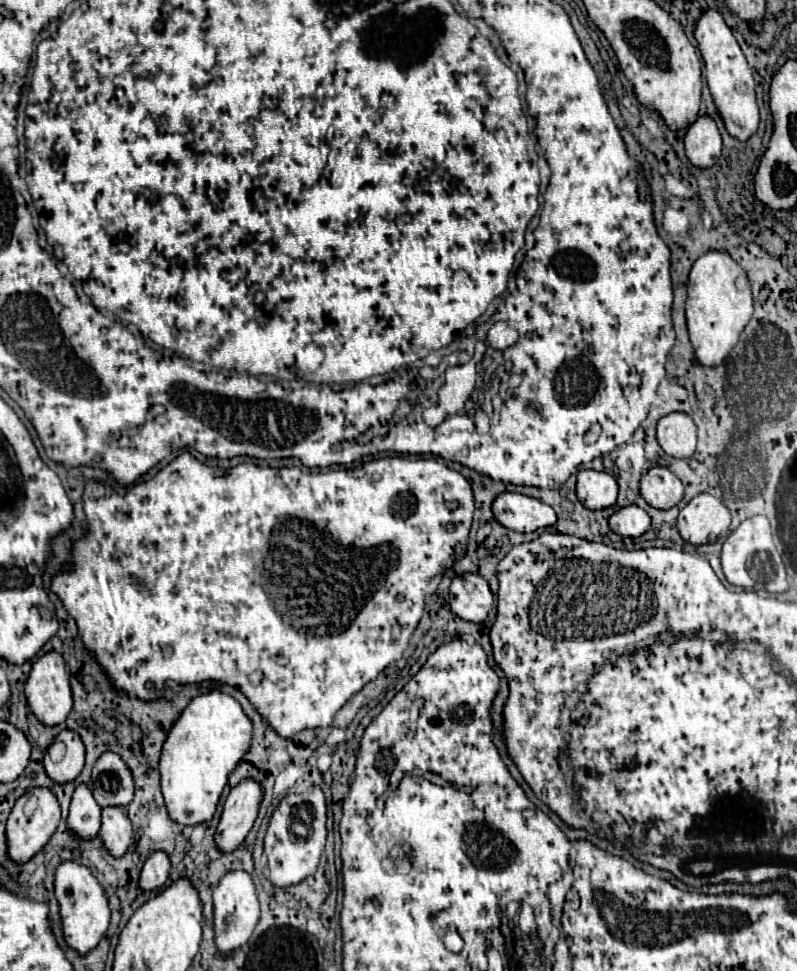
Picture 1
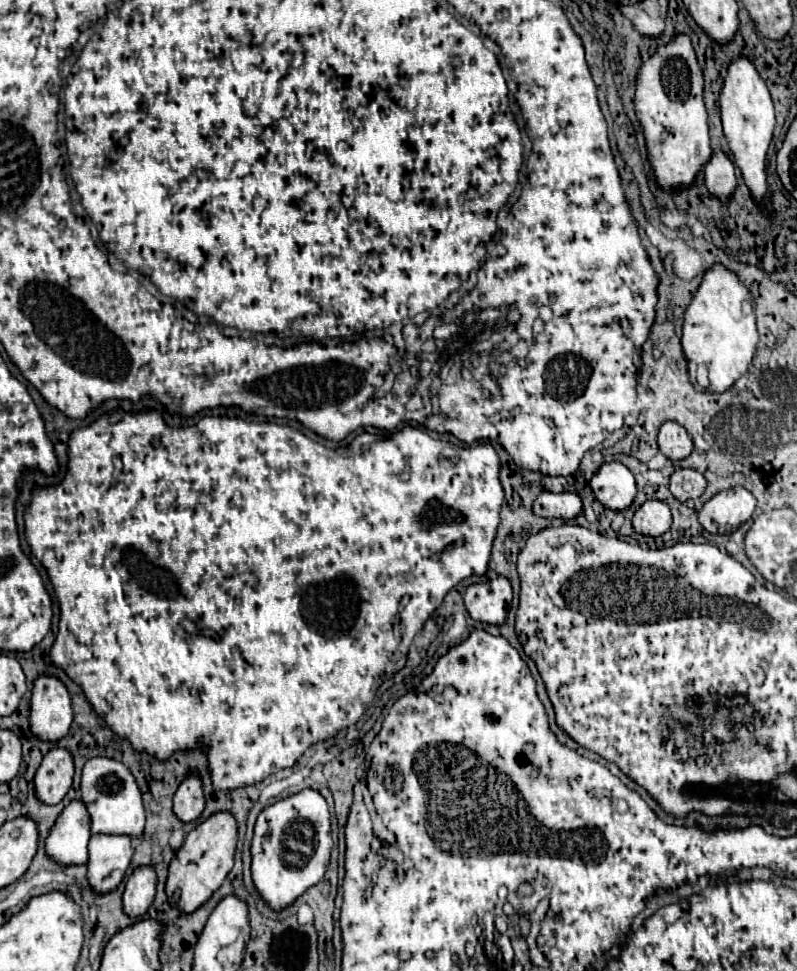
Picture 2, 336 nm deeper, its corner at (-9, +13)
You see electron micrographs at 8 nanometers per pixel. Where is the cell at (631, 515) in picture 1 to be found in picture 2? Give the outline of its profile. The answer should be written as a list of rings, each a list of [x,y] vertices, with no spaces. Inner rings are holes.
[[[645,501],[633,515],[633,529],[641,535],[663,535],[671,527],[671,511],[663,501]]]

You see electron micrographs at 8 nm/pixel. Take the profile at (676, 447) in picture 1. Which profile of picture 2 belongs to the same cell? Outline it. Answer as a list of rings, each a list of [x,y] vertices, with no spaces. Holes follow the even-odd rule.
[[[665,421],[659,429],[659,451],[671,461],[685,459],[693,451],[693,441],[687,429],[675,421]]]

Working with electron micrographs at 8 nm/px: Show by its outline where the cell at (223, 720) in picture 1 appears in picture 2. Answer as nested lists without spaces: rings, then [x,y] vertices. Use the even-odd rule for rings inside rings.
[[[189,773],[173,797],[173,811],[183,823],[189,823],[203,813],[203,807],[205,807],[205,797],[203,797],[201,777],[197,773]]]

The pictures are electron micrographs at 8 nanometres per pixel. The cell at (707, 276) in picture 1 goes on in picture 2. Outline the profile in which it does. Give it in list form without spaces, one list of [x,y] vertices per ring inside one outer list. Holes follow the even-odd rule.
[[[715,263],[705,275],[693,295],[683,321],[683,353],[689,361],[689,371],[695,375],[699,363],[709,365],[709,389],[727,391],[749,367],[759,335],[755,327],[753,295],[739,279],[739,275],[721,263]]]

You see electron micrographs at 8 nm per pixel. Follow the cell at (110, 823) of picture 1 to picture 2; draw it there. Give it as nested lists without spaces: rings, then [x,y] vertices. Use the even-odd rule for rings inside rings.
[[[97,833],[89,841],[87,879],[97,893],[113,891],[121,881],[133,857],[133,839],[129,835]]]

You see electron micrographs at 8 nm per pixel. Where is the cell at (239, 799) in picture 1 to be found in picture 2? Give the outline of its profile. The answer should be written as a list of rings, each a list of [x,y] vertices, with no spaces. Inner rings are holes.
[[[219,811],[211,815],[207,821],[199,823],[185,839],[183,847],[175,853],[171,865],[169,865],[169,877],[167,877],[167,893],[171,899],[175,899],[175,893],[179,895],[179,909],[185,909],[185,913],[191,913],[193,909],[201,907],[223,883],[227,873],[233,869],[233,855],[237,847],[237,821],[231,813]]]

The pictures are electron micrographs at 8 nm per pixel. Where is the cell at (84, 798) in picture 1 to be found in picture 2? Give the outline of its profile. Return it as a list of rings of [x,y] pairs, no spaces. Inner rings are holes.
[[[81,799],[71,801],[53,825],[45,849],[61,865],[83,865],[89,859],[91,817]]]

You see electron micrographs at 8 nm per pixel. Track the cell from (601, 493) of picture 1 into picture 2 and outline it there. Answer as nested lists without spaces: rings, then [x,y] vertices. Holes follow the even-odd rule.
[[[617,461],[603,463],[599,467],[599,471],[591,479],[591,489],[597,501],[613,511],[627,509],[637,495],[633,473]]]

